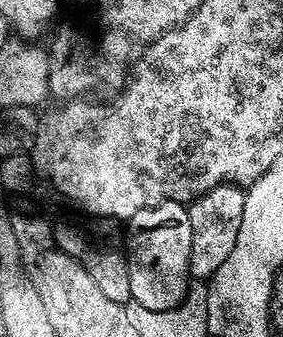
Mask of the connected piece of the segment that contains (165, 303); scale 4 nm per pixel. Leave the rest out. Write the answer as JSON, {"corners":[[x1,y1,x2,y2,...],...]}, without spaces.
{"corners":[[162,203,149,209,141,209,125,223,125,250,129,265,129,289,132,300,145,309,171,310,178,307,187,297,191,279,189,253,193,249,193,225,189,225,189,213,182,203]]}

